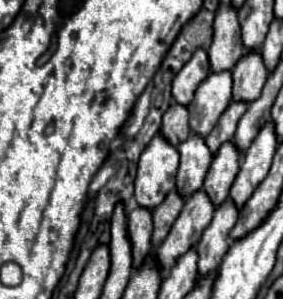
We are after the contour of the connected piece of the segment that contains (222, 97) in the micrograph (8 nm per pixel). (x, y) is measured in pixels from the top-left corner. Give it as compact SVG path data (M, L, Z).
M209 73L209 77L197 87L193 103L187 107L189 111L189 127L191 133L197 131L203 139L215 127L217 119L231 103L231 73Z

